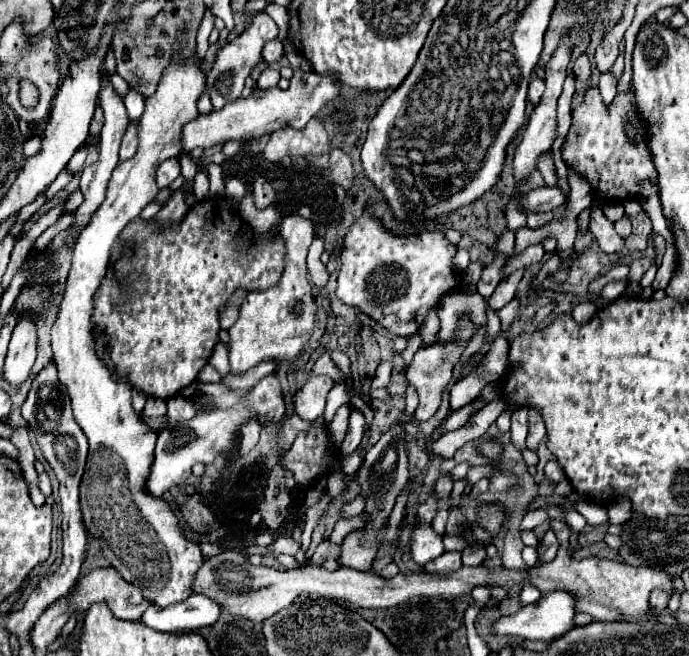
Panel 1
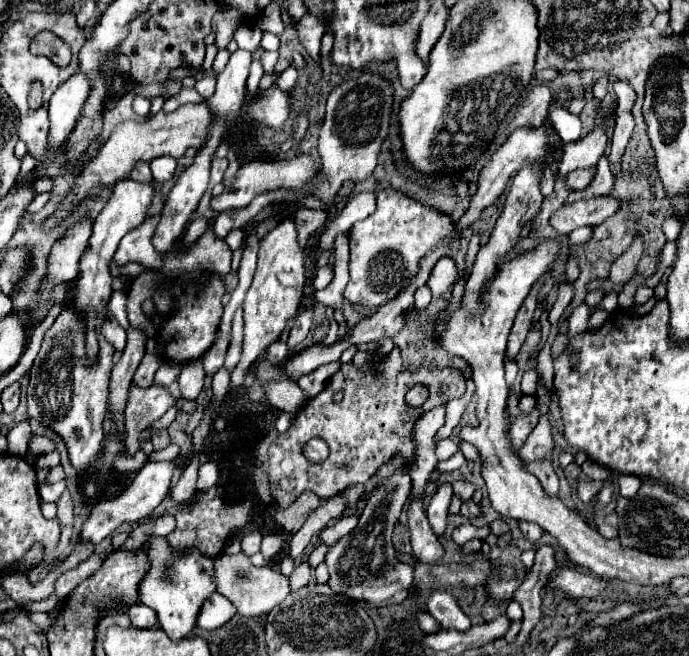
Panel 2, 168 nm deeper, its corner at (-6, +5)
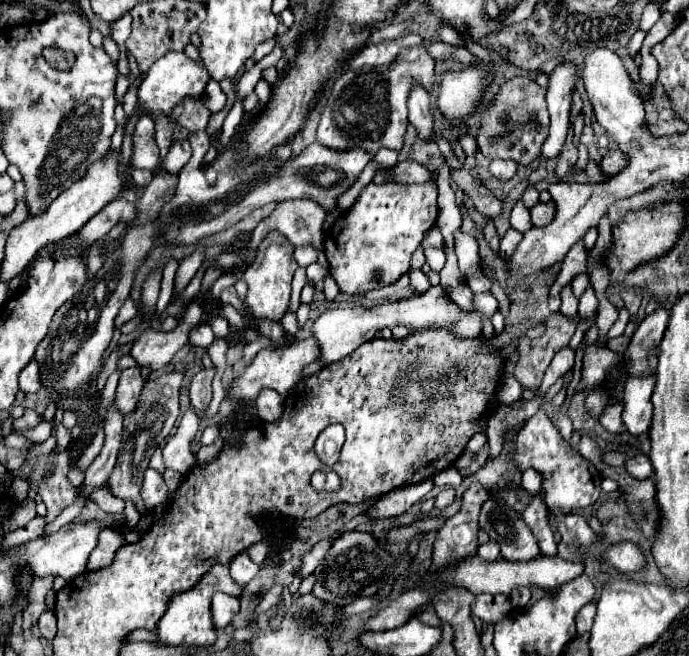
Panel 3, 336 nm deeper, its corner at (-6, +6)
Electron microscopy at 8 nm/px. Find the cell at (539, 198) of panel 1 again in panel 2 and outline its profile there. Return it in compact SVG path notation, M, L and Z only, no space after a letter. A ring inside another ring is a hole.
M574 170L574 172L570 172L570 174L566 174L566 178L564 178L564 184L566 184L566 188L570 188L570 190L582 190L582 188L586 188L588 184L590 184L590 180L594 178L594 174L596 174L596 170L594 172L582 172L582 170Z

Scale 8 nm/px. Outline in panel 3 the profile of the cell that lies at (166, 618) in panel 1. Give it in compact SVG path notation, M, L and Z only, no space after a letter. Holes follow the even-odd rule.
M218 593L212 597L212 619L218 631L228 627L238 611L240 611L240 601L236 597L230 597L226 593Z

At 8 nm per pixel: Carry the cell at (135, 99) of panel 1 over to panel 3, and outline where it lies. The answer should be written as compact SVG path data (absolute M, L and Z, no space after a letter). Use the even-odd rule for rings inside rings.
M140 115L130 139L132 139L130 165L134 169L156 171L156 167L158 167L158 147L154 143L154 121L148 115Z

